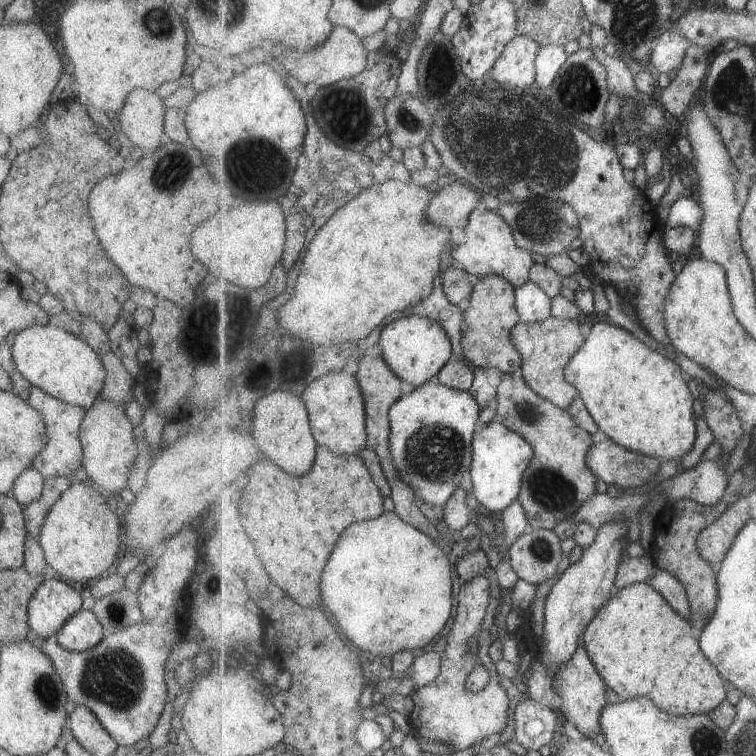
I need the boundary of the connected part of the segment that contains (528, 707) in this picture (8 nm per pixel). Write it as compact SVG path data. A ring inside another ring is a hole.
M524 699L514 708L514 739L527 750L552 746L557 731L557 716L533 699Z

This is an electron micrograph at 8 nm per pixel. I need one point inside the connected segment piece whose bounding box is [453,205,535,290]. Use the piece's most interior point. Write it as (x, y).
(490, 248)

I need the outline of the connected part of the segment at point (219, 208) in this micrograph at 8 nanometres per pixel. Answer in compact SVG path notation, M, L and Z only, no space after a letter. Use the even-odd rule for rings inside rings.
M163 135L161 144L143 155L131 169L101 179L93 186L89 192L89 214L99 244L132 286L147 288L158 298L173 301L182 307L194 301L198 289L209 286L206 266L197 257L193 258L189 250L191 232L213 214L227 214L237 202L227 184L221 186L214 182L203 164L201 153L195 147L185 148Z

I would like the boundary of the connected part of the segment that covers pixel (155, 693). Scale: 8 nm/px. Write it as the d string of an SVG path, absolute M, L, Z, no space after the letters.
M191 524L179 529L177 534L166 539L159 550L160 557L156 564L146 573L142 573L142 582L136 591L138 605L141 611L141 620L123 628L116 633L108 634L93 648L83 652L65 650L53 638L38 640L37 646L51 661L57 676L64 686L66 697L75 705L88 708L101 723L111 738L118 745L132 746L137 740L143 740L153 732L157 718L163 712L167 701L165 687L165 660L173 647L180 646L184 633L191 631L189 621L190 608L193 598L193 584L197 569L201 564L201 542L204 530L200 524Z

